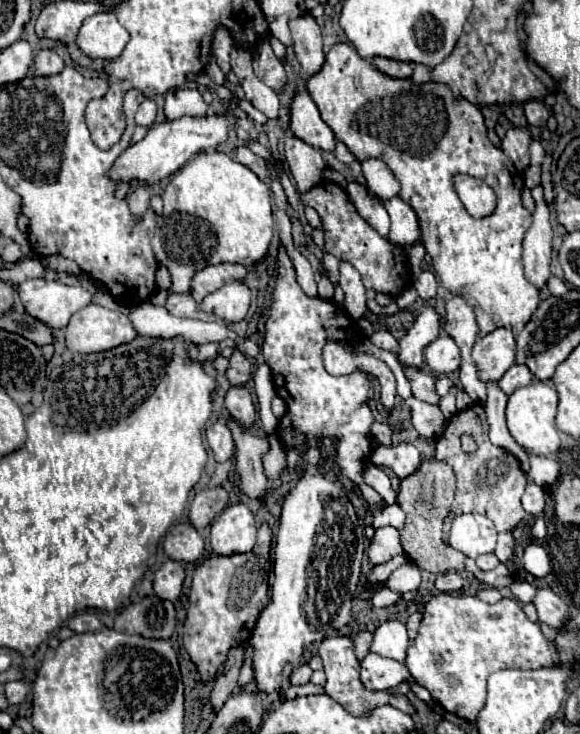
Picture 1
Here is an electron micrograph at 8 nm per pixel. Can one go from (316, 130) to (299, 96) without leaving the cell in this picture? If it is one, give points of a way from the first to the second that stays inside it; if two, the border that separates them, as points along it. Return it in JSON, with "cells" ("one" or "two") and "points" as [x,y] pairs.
{"cells":"one","points":[[307,115]]}

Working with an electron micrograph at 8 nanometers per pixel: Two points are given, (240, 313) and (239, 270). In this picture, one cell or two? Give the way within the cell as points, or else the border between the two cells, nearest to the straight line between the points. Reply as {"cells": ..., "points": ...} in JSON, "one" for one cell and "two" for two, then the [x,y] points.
{"cells":"two","points":[[197,304],[202,304],[202,301],[205,301],[207,296],[221,289],[224,285],[232,281],[244,280]]}

